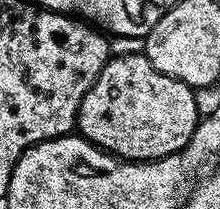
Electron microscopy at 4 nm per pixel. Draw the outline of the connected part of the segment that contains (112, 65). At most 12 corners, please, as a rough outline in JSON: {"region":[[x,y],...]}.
{"region":[[114,55],[79,105],[82,139],[152,163],[182,151],[198,92]]}

